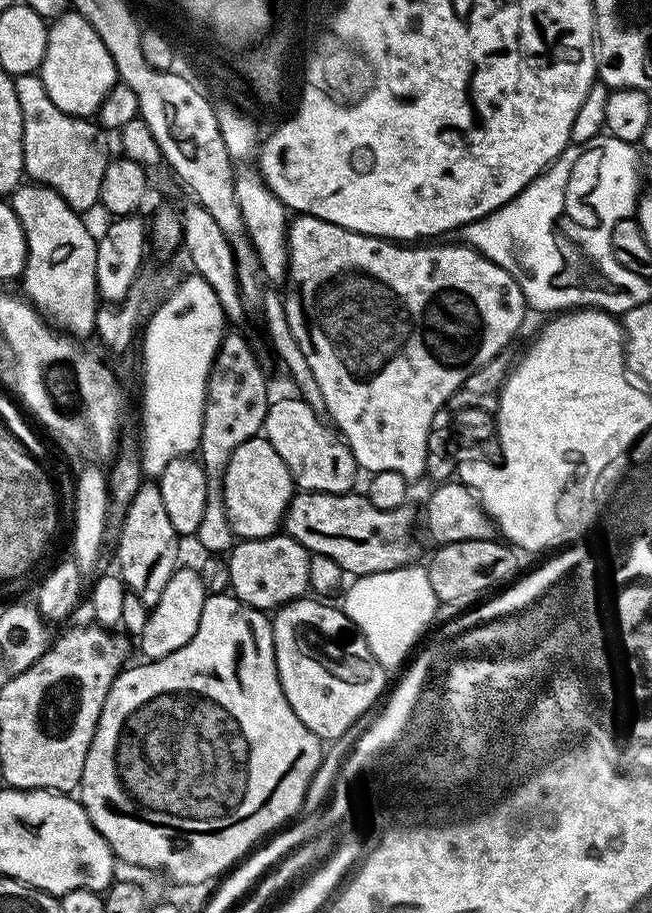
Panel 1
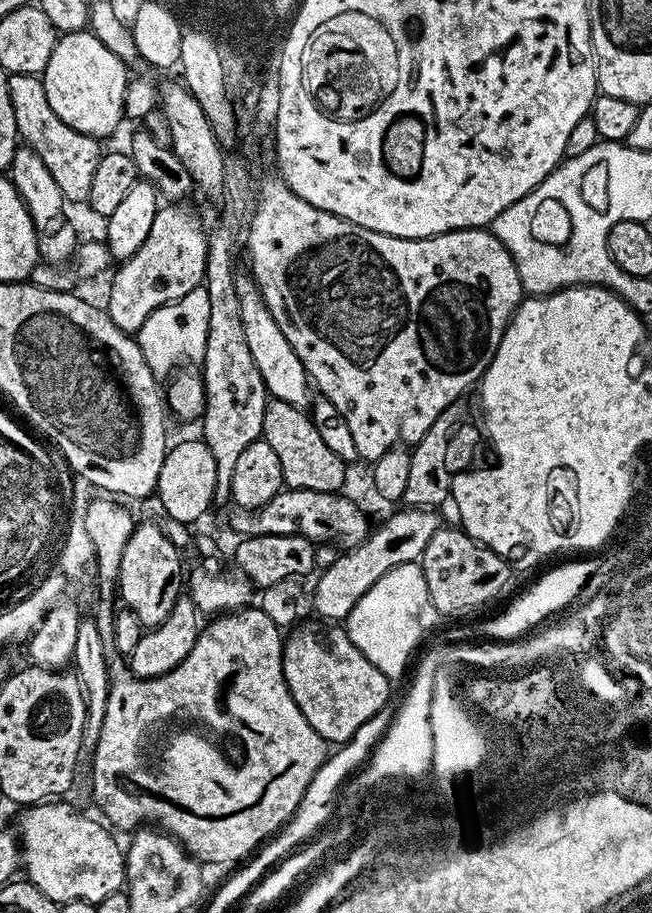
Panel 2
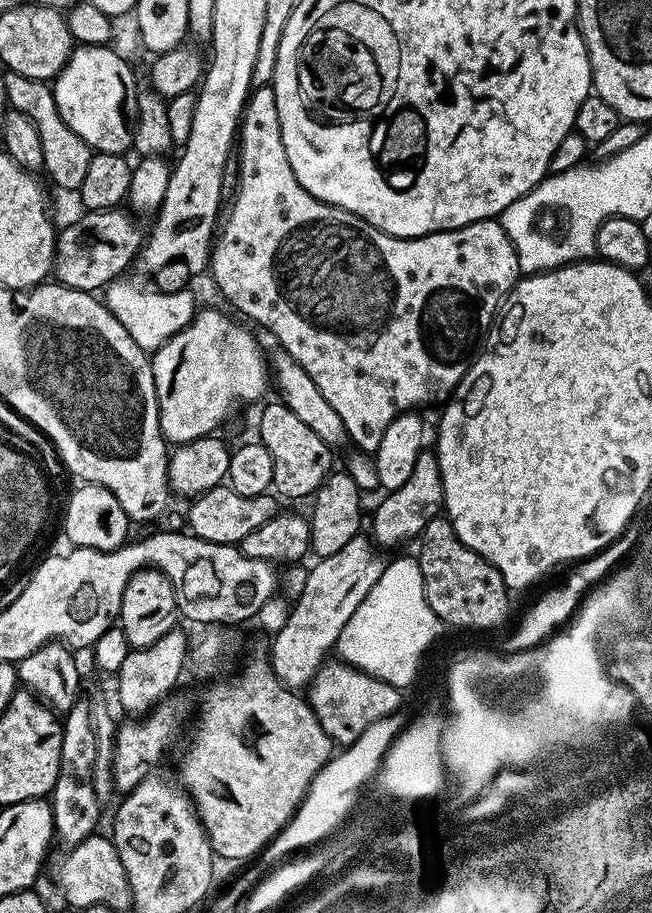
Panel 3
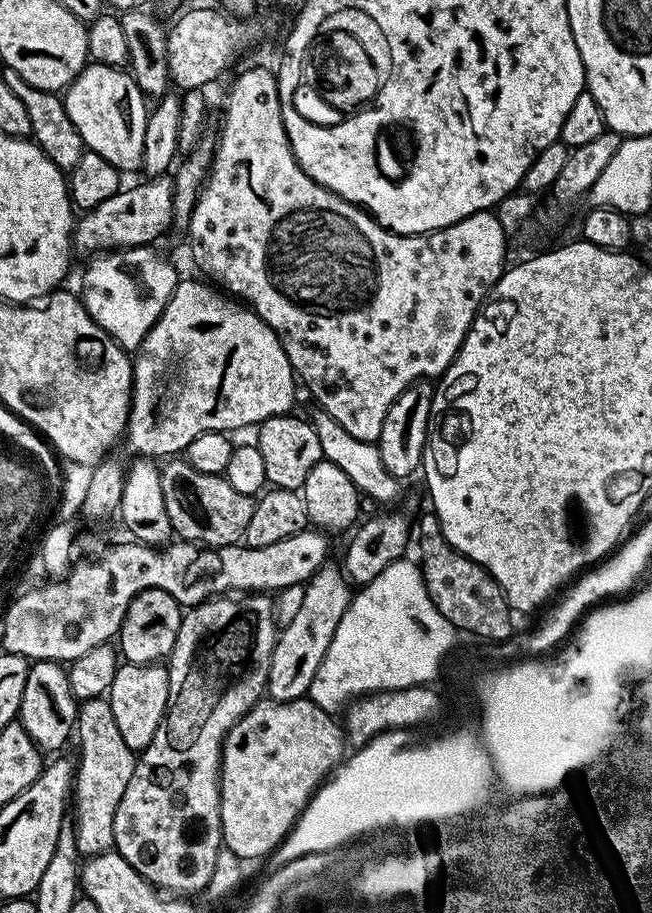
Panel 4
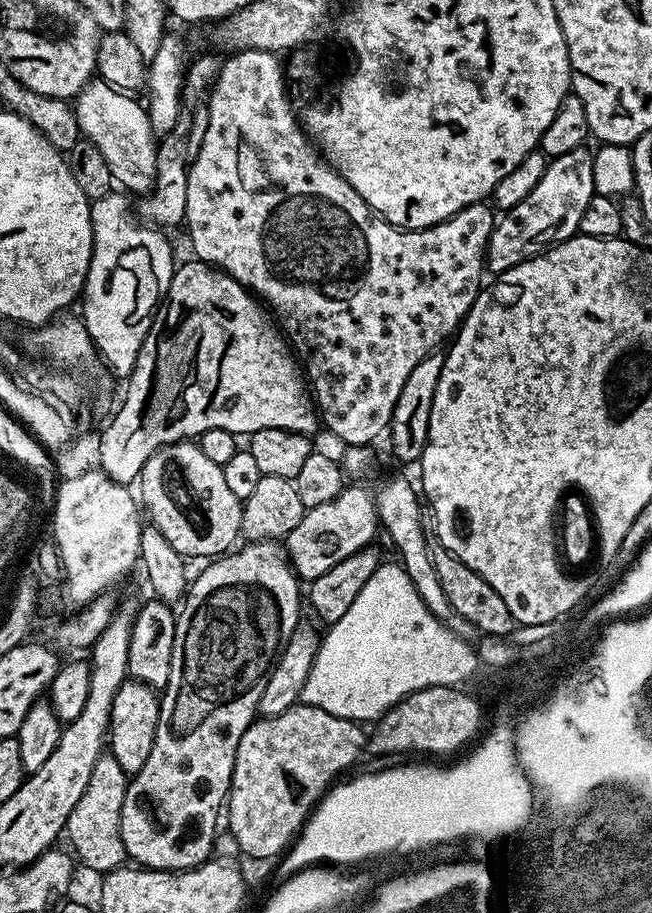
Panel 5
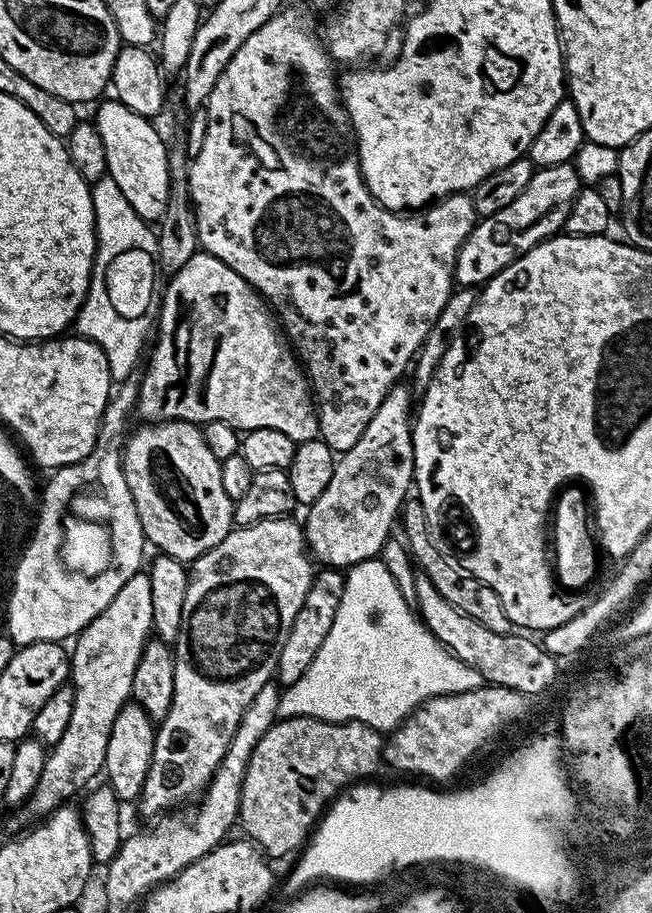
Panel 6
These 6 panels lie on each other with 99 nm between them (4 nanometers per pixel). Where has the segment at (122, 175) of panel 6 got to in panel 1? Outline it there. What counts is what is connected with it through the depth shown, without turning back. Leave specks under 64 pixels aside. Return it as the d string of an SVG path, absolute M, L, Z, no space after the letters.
M69 10L48 24L48 41L44 61L38 69L40 80L50 94L50 102L71 116L92 118L99 113L106 94L118 83L114 58L102 46L102 38L94 34L94 26Z

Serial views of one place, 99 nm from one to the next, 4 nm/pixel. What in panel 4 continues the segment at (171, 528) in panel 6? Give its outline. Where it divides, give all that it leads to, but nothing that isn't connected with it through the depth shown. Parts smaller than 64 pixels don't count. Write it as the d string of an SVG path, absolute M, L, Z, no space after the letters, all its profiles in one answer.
M172 458L160 468L162 498L166 498L166 514L172 523L172 531L181 541L210 548L225 548L243 537L250 518L254 518L256 500L246 494L238 494L223 475L211 476L194 470L184 458Z

